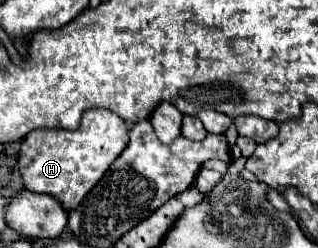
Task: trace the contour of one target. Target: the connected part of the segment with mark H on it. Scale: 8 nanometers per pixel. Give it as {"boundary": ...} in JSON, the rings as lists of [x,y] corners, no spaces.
{"boundary":[[[89,109],[75,131],[31,131],[19,149],[19,173],[25,189],[55,197],[65,211],[77,209],[89,189],[103,177],[121,149],[125,149],[129,141],[127,133],[127,123],[107,109]]]}

